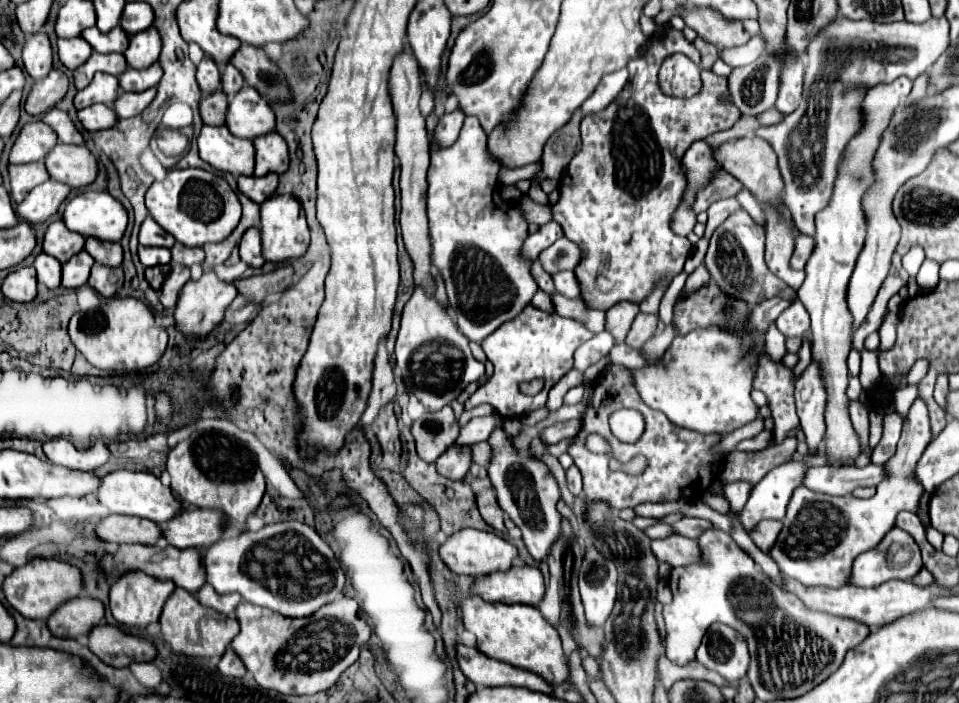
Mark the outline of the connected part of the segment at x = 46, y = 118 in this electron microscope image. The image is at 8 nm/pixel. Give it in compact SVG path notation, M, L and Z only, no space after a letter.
M52 107L40 119L54 129L54 133L58 135L60 143L72 143L72 145L82 145L84 143L80 131L74 127L74 123L70 121L70 117L64 111Z

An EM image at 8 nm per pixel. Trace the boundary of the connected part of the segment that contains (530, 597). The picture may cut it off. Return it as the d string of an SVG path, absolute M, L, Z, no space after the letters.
M514 565L506 573L486 575L484 581L476 581L474 593L486 601L500 603L524 603L538 607L544 599L544 575L538 567Z

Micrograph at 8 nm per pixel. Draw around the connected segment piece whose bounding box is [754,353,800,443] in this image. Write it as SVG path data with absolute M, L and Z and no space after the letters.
M762 353L754 371L754 389L766 395L774 419L774 441L782 443L788 433L800 425L794 405L792 369L782 361L772 361L766 353Z

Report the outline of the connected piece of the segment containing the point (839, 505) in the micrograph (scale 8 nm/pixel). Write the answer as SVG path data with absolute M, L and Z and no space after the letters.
M916 399L910 407L908 419L904 421L896 455L886 463L888 477L878 485L874 497L832 497L800 485L790 499L790 519L784 521L782 531L768 553L778 563L782 575L800 581L802 585L842 587L848 581L848 571L856 555L874 549L882 541L882 537L894 527L898 511L918 511L918 499L924 489L912 477L912 473L930 439L928 409L924 401Z

